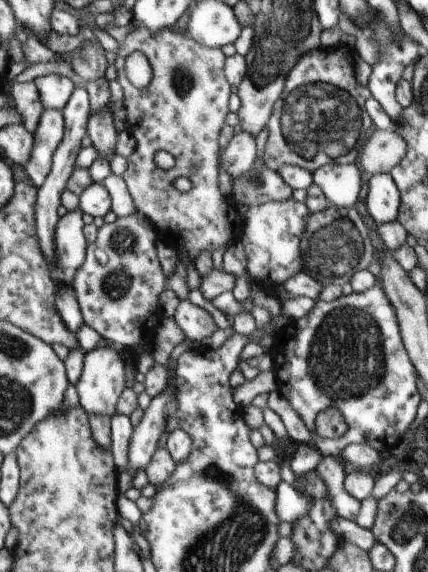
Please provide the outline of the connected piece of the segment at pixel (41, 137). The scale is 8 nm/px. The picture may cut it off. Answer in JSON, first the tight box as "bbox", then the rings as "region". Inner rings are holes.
{"bbox":[25,108,67,188],"region":[[[54,108],[43,109],[42,126],[36,132],[34,156],[25,166],[30,179],[39,188],[42,188],[52,172],[57,150],[62,144],[66,131],[67,122],[65,110]]]}

